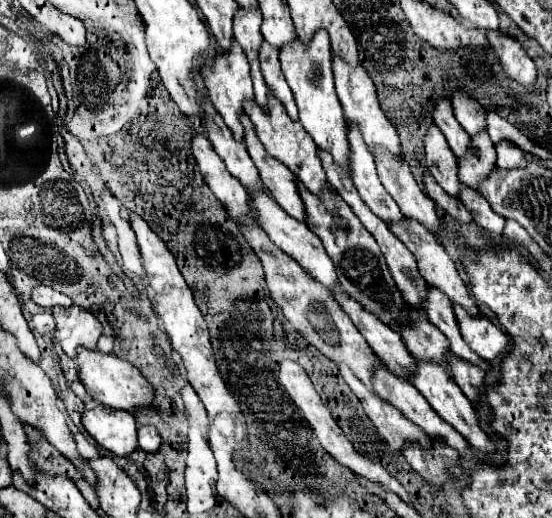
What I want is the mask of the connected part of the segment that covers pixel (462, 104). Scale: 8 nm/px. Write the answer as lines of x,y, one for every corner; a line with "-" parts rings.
454,93
452,105
454,105
456,121
466,129
468,135
474,137
486,131
486,111
476,101
472,101
470,97
464,97
464,93

